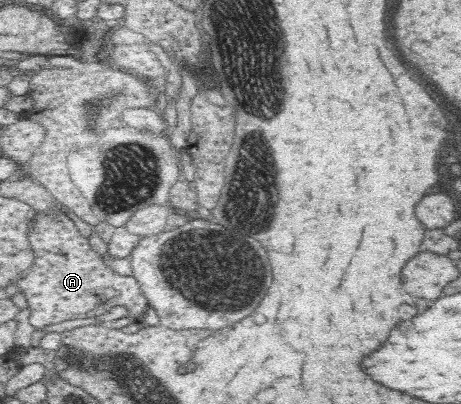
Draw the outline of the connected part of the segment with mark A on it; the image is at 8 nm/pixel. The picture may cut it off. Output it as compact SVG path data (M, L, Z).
M53 208L49 212L34 211L33 213L35 213L35 216L31 218L33 228L29 230L29 247L33 251L33 266L17 276L17 290L27 300L30 310L28 319L35 328L59 324L59 322L73 320L74 318L94 317L97 314L105 314L117 306L127 309L126 317L131 321L139 322L151 312L147 302L148 298L144 295L137 280L133 276L117 274L106 264L109 257L111 259L129 258L130 252L139 242L140 236L129 233L125 227L115 227L114 233L107 243L107 254L101 256L89 244L88 238L81 235L73 221L59 209Z

